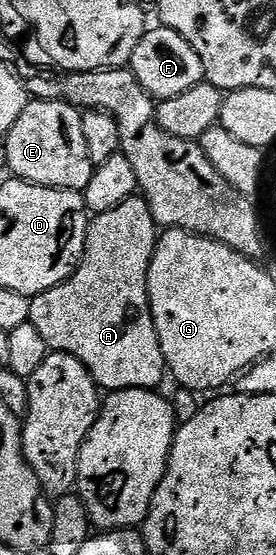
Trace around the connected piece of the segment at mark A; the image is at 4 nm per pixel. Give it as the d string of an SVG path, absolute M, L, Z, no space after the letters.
M134 196L130 200L118 204L118 208L110 208L110 212L102 212L101 214L95 215L95 217L89 221L88 235L86 236L84 255L80 261L80 266L61 284L61 286L50 288L46 292L37 294L36 297L32 299L32 307L30 308L28 320L34 324L34 328L38 328L38 333L42 335L42 340L46 340L49 351L57 354L69 354L78 360L82 360L82 364L90 372L90 376L96 382L97 386L100 387L101 391L156 390L157 387L159 387L159 382L162 381L163 378L166 378L164 357L162 356L162 348L160 347L158 332L154 324L150 296L148 295L148 269L150 268L152 257L156 251L157 241L158 227L148 207L148 201L142 196Z

